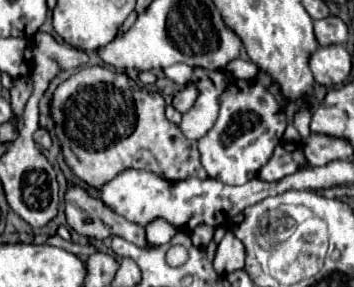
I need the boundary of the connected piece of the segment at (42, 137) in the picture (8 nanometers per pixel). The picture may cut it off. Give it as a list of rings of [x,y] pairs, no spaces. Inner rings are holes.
[[[39,128],[39,130],[33,134],[33,138],[35,138],[35,142],[45,150],[49,150],[49,146],[52,146],[53,134],[48,129]]]

